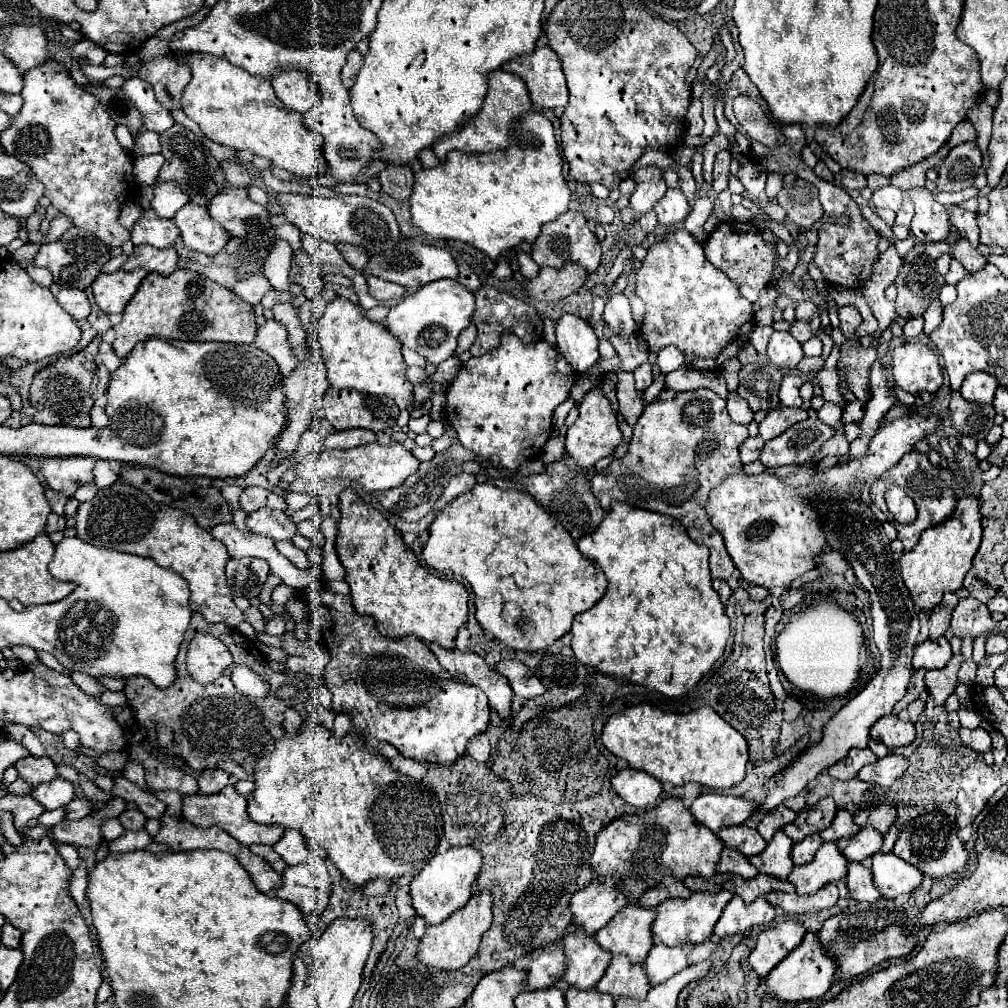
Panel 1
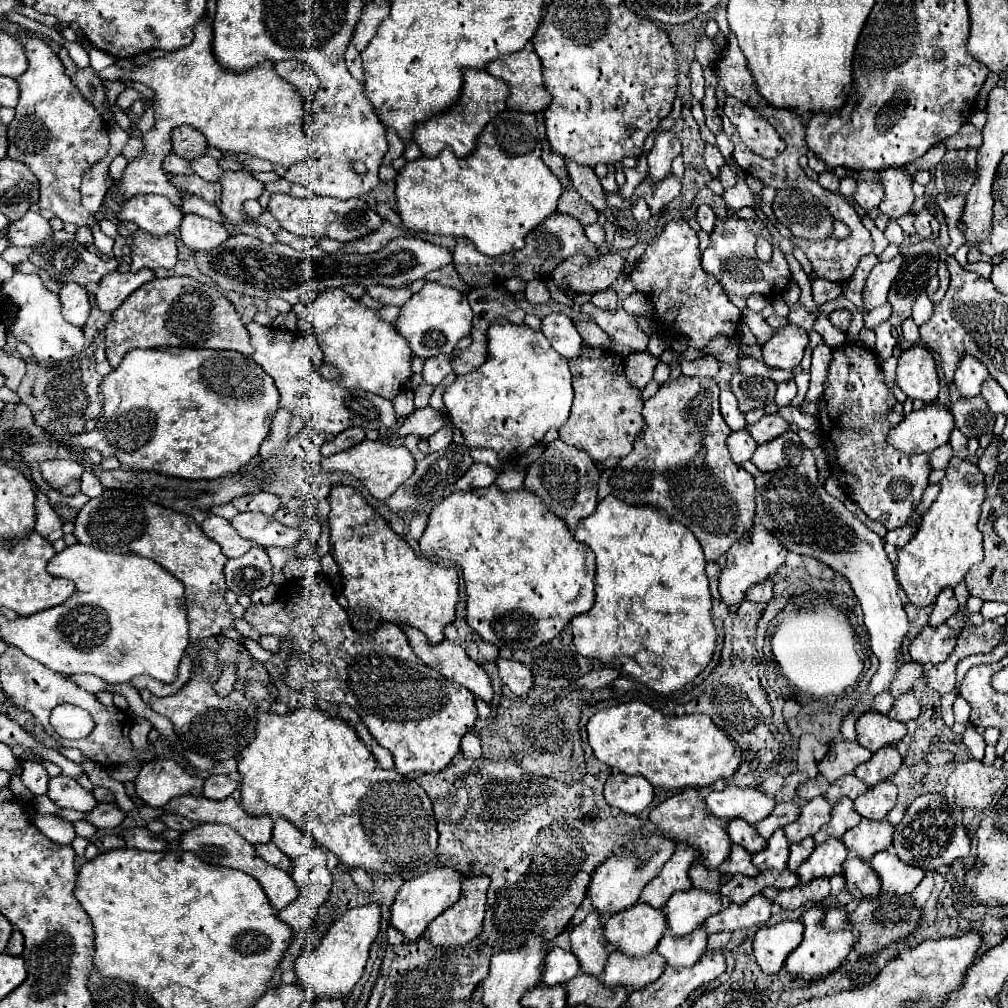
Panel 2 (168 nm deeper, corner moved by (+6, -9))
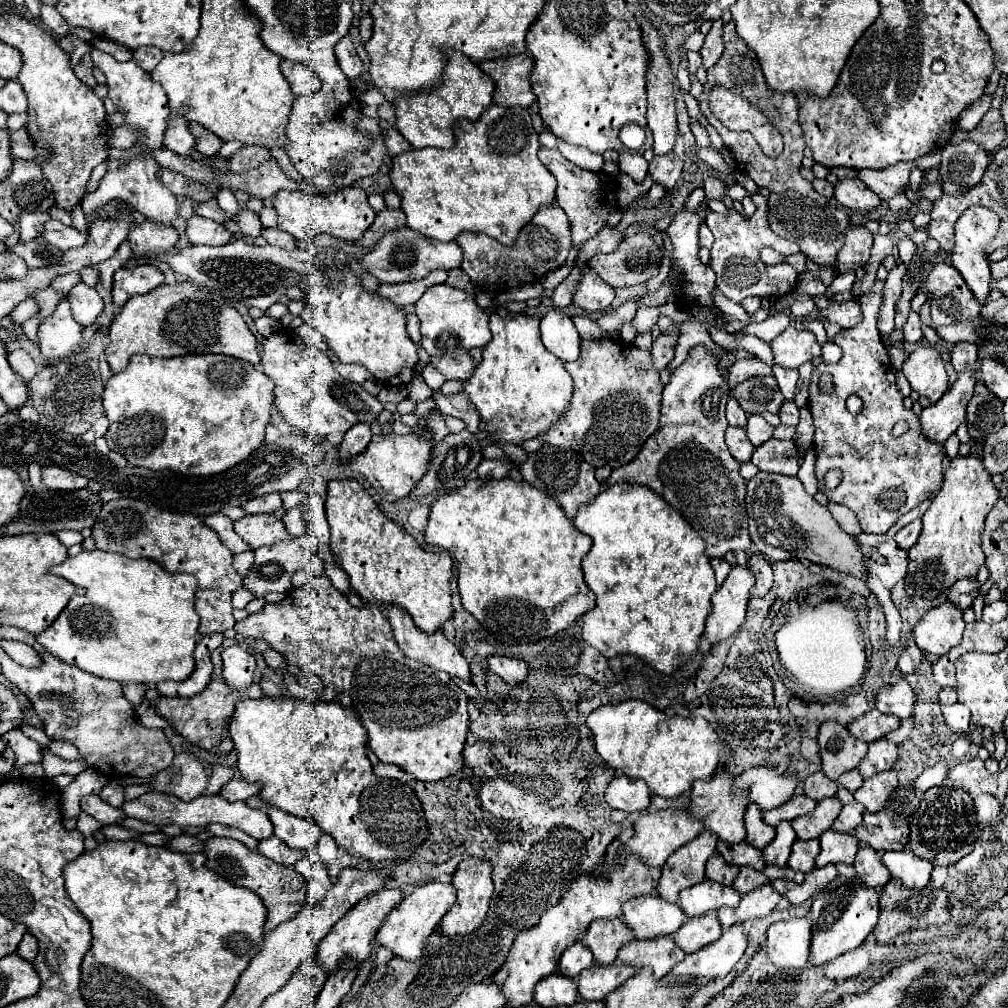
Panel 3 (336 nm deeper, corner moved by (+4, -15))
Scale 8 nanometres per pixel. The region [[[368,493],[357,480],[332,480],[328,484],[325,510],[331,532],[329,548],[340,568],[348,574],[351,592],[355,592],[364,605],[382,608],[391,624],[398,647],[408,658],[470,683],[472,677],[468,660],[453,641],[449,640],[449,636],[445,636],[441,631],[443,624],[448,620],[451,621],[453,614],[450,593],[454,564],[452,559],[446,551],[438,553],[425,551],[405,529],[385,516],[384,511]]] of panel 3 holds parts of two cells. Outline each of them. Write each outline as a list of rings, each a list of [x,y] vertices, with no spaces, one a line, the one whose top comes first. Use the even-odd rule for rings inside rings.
[[[332,480],[328,484],[325,510],[331,532],[329,548],[340,568],[348,574],[351,592],[355,592],[366,606],[382,608],[393,605],[403,608],[410,614],[416,627],[425,634],[441,631],[443,624],[451,621],[453,614],[450,593],[454,564],[452,559],[446,551],[425,551],[405,529],[385,516],[384,511],[368,493],[357,480]]]
[[[383,606],[382,611],[391,624],[398,647],[401,648],[408,658],[426,664],[426,666],[434,670],[441,670],[450,676],[461,678],[464,682],[471,682],[472,677],[468,660],[460,653],[460,650],[453,644],[453,641],[449,640],[449,636],[445,636],[442,631],[436,631],[435,634],[430,635],[425,634],[416,627],[410,614],[403,608],[398,608],[398,606]]]

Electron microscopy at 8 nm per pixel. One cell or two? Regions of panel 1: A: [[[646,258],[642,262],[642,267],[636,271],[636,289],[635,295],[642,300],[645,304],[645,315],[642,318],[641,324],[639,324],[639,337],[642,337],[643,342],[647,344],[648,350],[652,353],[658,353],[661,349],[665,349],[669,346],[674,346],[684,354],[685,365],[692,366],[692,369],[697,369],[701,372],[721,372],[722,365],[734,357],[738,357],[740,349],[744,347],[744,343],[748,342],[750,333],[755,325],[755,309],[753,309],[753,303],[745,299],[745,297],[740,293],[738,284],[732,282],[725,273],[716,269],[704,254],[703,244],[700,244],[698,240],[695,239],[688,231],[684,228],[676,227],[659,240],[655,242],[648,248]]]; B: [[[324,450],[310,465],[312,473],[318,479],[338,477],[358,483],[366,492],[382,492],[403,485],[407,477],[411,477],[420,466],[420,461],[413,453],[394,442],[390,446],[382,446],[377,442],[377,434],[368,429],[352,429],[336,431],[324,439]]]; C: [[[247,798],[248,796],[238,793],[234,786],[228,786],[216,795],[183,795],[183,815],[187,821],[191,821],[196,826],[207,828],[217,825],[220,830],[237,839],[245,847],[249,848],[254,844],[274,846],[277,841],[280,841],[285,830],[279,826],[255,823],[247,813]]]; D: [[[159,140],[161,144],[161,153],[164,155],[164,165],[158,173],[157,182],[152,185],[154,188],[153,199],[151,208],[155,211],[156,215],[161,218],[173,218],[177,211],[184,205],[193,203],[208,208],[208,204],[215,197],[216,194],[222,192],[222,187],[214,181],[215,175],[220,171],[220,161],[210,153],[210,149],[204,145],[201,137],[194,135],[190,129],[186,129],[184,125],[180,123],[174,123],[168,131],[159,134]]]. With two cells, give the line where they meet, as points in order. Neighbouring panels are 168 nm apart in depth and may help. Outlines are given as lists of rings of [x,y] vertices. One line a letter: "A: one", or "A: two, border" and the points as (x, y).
A: one
B: two, border (376, 442), (352, 448), (324, 448)
C: one
D: two, border (157, 182), (172, 180), (187, 195), (189, 201)

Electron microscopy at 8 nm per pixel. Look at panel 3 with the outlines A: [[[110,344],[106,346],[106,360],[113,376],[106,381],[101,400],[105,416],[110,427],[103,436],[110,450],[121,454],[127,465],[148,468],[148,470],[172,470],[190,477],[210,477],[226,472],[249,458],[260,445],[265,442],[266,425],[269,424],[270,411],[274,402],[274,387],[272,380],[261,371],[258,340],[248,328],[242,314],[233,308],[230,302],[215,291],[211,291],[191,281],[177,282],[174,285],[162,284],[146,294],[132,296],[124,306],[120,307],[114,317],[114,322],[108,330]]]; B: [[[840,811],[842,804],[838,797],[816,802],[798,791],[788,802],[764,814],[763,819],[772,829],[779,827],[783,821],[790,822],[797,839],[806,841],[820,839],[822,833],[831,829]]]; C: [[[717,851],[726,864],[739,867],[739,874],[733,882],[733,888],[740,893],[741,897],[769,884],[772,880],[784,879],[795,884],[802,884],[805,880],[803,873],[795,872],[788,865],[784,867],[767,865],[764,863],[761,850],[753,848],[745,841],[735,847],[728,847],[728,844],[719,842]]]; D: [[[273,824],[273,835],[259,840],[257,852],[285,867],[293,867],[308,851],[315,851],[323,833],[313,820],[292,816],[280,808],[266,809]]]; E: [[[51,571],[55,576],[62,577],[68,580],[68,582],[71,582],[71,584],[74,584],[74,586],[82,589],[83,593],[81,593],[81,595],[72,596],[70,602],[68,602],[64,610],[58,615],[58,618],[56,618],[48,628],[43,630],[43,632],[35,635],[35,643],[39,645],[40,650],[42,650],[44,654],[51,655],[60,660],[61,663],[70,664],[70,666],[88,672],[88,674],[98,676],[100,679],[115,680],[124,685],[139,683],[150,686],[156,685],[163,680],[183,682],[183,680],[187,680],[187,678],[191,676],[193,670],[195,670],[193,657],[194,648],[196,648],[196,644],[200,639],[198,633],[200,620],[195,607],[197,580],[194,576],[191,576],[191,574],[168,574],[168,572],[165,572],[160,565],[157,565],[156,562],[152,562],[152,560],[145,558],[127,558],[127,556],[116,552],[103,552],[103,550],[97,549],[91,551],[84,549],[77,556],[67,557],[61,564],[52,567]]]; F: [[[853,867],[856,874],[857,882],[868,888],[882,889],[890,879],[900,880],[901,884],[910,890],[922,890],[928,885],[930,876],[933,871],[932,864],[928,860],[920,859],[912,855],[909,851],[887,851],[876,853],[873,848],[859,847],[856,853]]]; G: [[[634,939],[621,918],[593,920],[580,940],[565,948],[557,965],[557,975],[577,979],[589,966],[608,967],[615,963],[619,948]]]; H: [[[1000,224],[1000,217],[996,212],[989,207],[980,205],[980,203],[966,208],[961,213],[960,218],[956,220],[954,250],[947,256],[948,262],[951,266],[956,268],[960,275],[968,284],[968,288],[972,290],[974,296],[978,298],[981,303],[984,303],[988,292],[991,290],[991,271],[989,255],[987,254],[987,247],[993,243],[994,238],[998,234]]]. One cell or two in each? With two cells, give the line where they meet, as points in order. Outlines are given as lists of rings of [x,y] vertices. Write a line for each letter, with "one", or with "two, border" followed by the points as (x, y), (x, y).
A: two, border (257, 367), (224, 353), (187, 353), (169, 357), (135, 353), (121, 370), (113, 374)
B: two, border (817, 802), (807, 814), (795, 817), (790, 822)
C: two, border (767, 865), (762, 870), (754, 870), (749, 866), (739, 867)
D: two, border (273, 835), (290, 848), (304, 853)
E: one
F: two, border (881, 853), (880, 862), (888, 870), (891, 878)
G: two, border (580, 940), (592, 955), (593, 964)
H: one

